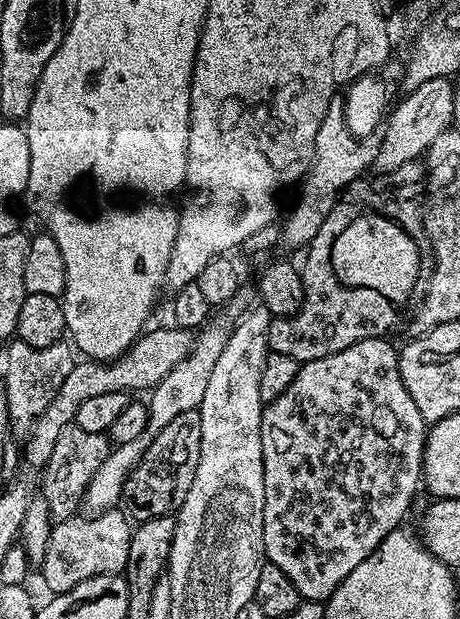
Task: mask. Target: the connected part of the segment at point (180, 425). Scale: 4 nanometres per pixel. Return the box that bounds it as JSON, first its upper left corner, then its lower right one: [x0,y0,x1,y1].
[121,410,200,523]

